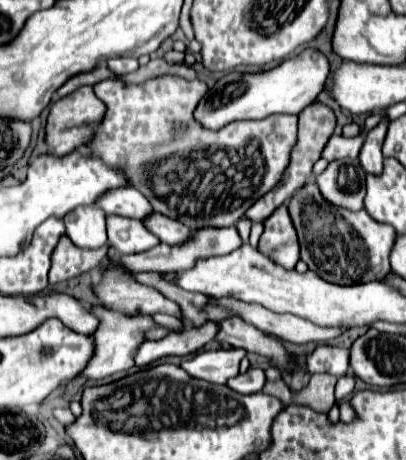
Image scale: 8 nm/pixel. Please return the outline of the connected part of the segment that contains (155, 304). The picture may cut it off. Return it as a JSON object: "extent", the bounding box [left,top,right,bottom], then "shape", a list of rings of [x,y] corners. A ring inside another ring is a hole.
{"extent":[94,262,184,320],"shape":[[[110,262],[100,264],[102,280],[94,288],[98,298],[106,306],[110,306],[112,310],[118,310],[122,314],[162,312],[162,314],[176,316],[178,320],[184,320],[180,306],[176,306],[176,302],[168,300],[162,292],[158,292],[152,286],[142,286],[142,284],[134,282],[134,276],[128,276],[128,272],[124,272],[118,266],[114,266],[114,268],[108,268],[108,266],[110,266]]]}

